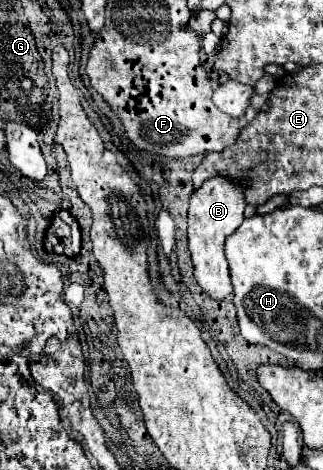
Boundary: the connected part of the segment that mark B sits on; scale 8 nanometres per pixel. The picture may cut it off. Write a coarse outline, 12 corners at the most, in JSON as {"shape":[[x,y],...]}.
{"shape":[[216,173],[190,197],[198,285],[232,293],[224,241],[244,219],[244,183]]}

